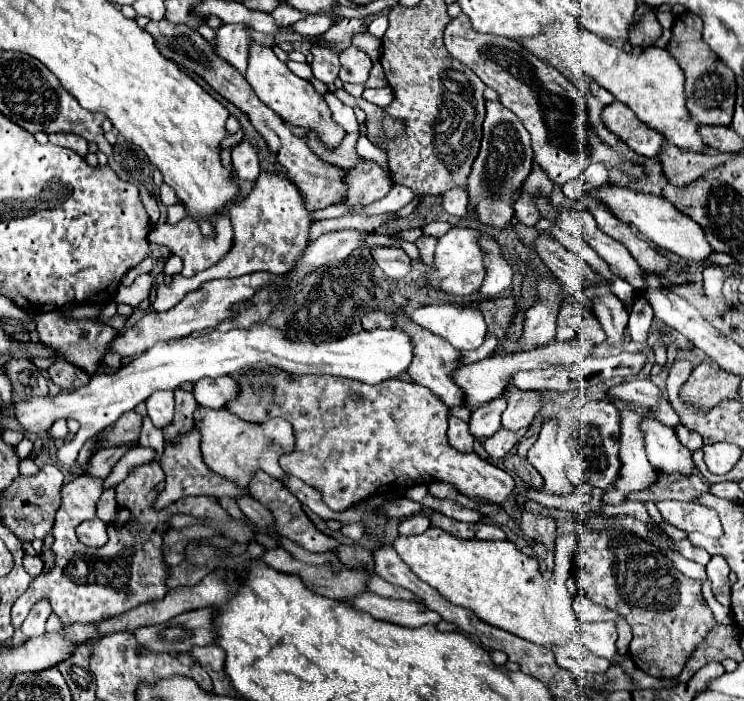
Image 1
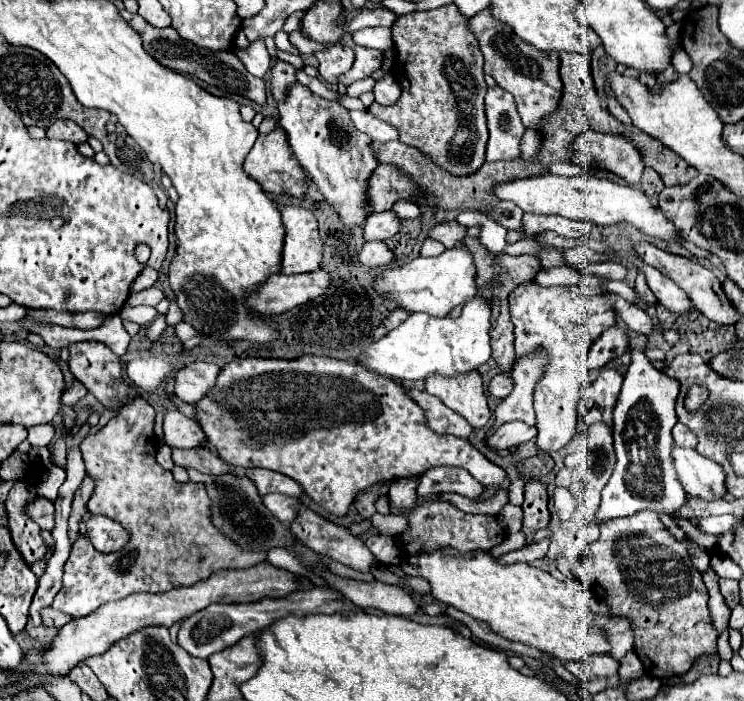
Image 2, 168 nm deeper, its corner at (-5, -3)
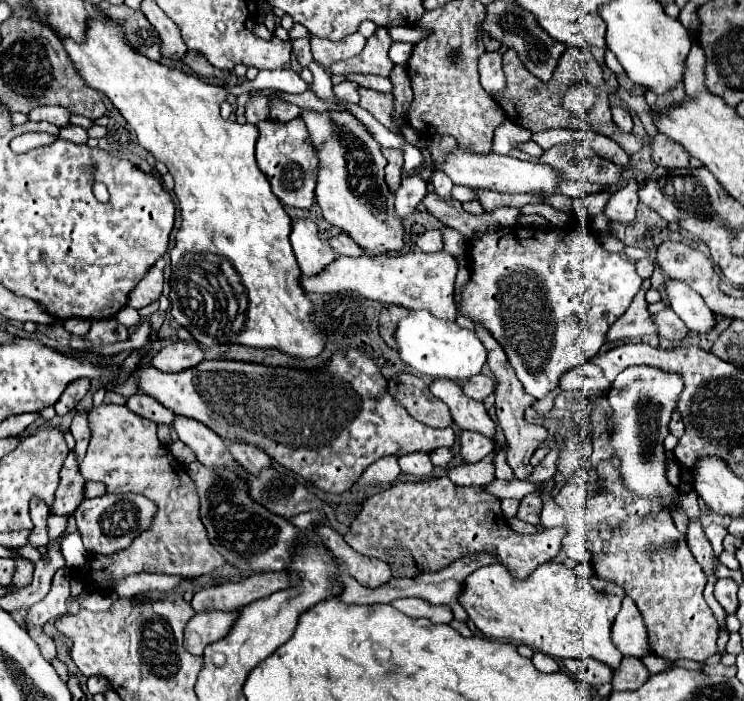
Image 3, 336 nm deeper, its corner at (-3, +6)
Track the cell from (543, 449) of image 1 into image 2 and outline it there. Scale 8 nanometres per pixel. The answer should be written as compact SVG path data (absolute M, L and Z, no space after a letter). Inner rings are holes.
M521 284L509 296L511 322L515 326L515 352L525 354L533 348L547 348L551 362L545 368L541 380L535 388L535 416L537 416L537 438L535 446L539 452L561 450L575 434L577 422L577 400L581 398L581 388L587 384L585 360L589 356L589 344L597 336L615 324L613 306L603 300L605 288L591 288L587 284L579 286L559 286L559 288L539 288L535 284Z

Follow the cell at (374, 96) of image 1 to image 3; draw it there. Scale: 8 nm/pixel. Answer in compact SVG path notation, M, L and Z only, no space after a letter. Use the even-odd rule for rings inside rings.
M343 81L339 85L333 85L333 93L343 99L343 101L349 101L349 103L359 103L359 93L357 93L357 83L351 83L351 81Z

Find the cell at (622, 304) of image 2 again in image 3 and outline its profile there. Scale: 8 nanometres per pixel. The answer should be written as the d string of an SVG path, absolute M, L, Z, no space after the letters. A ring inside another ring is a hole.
M671 307L661 311L659 315L653 315L653 321L659 327L659 335L661 337L667 337L667 339L673 339L673 341L681 341L681 339L685 339L689 335L687 325L677 317L677 313Z

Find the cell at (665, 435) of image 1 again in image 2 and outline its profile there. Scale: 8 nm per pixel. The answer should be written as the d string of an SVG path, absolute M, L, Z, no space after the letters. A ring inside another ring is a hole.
M675 444L671 448L671 458L677 472L677 480L687 494L701 496L707 500L723 498L725 476L719 464L701 456L697 450L681 448Z

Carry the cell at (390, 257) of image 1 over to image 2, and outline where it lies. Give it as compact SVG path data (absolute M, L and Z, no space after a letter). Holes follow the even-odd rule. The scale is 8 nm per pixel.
M365 242L363 250L357 254L357 258L363 266L387 268L395 260L395 254L393 254L393 250L389 250L389 246L385 242Z

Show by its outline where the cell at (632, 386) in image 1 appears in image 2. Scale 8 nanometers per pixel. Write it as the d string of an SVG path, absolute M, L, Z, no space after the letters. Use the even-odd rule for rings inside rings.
M603 370L599 378L589 386L587 398L601 408L613 408L621 392L621 374L617 370Z

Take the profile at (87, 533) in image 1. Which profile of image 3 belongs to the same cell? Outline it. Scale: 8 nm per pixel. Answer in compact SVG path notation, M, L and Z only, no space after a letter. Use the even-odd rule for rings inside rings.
M107 493L101 497L83 499L75 511L75 521L89 555L113 555L117 551L127 549L133 543L133 539L145 533L153 525L155 513L157 513L157 505L143 495Z

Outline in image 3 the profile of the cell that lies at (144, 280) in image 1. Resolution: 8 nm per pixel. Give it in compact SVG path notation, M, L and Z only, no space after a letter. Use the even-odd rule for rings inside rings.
M151 267L147 271L147 275L141 279L141 283L131 291L129 305L133 309L141 309L141 307L157 301L161 291L163 291L163 271L159 271L157 267Z

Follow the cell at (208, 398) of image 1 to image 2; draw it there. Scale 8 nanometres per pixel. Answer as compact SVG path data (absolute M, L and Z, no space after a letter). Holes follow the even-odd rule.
M201 362L201 364L193 364L193 368L185 368L185 372L181 372L181 376L175 376L177 398L181 398L183 402L189 402L189 404L199 402L213 390L213 386L217 384L219 372L221 372L221 368L217 364L209 364L209 362Z

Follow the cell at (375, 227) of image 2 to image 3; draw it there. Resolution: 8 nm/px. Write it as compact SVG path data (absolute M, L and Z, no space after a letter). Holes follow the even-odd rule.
M419 175L403 179L399 191L395 193L395 211L397 211L397 215L407 217L409 213L413 213L415 207L427 197L427 193L429 193L427 183Z

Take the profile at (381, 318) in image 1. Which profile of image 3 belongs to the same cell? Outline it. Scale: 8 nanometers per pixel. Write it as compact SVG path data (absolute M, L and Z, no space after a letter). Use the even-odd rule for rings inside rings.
M385 305L381 309L381 315L379 315L379 329L381 329L381 337L385 339L385 343L393 349L395 347L395 331L397 331L397 325L401 319L405 319L409 315L409 311L405 307L399 307L399 305Z

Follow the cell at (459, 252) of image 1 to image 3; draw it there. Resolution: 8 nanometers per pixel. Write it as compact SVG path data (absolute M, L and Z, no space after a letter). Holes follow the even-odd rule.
M419 249L401 255L389 255L371 259L367 255L361 257L337 257L323 275L317 277L301 277L301 283L307 293L337 293L337 291L355 291L367 299L381 301L387 305L399 305L405 309L427 309L437 319L455 321L455 275L457 261L445 251L439 253L423 253Z

